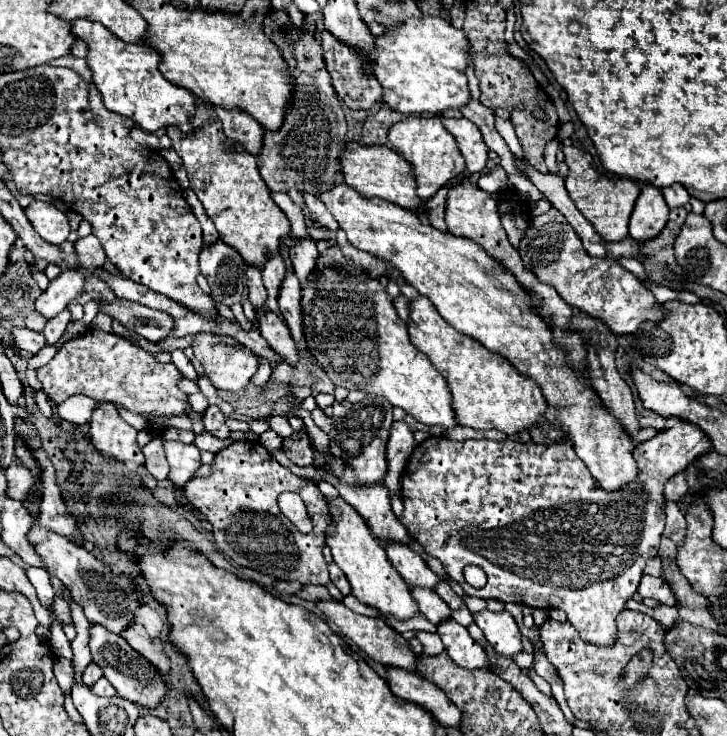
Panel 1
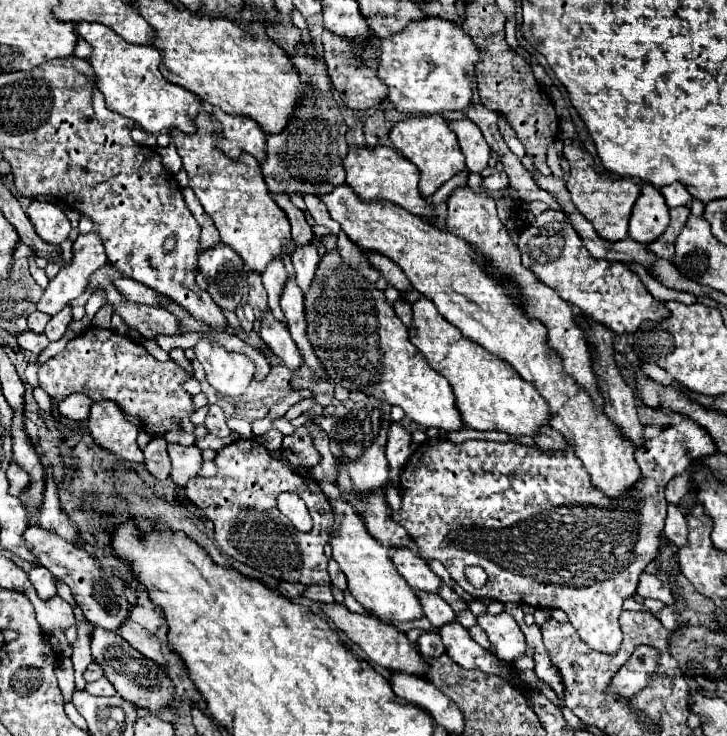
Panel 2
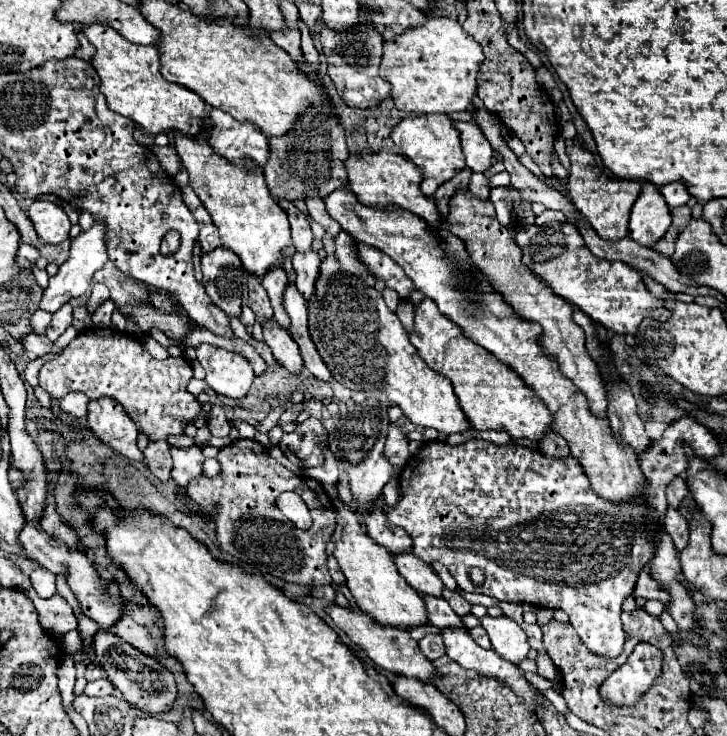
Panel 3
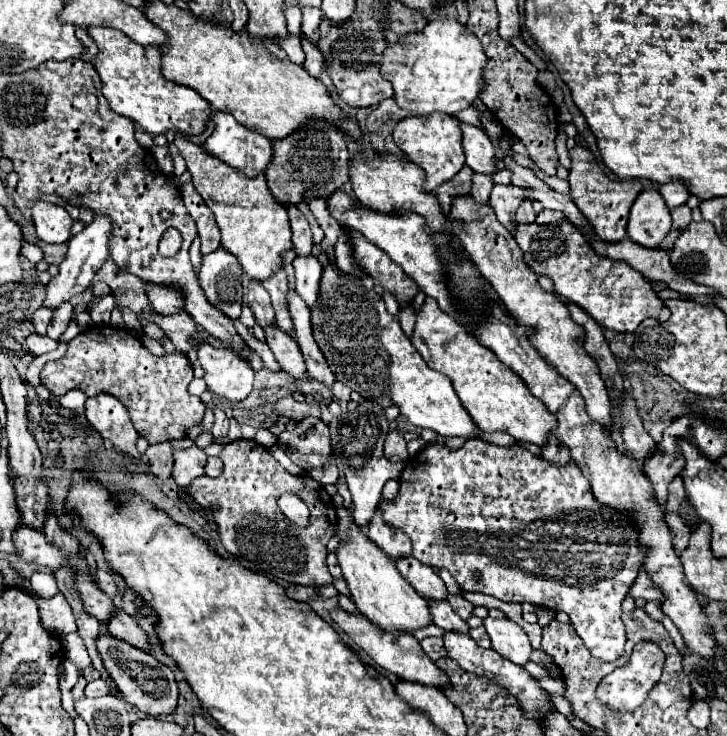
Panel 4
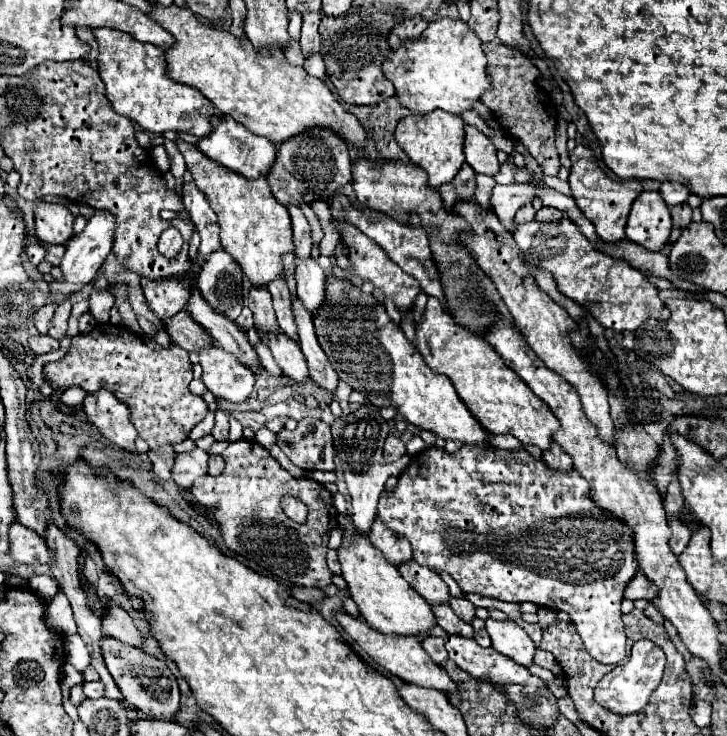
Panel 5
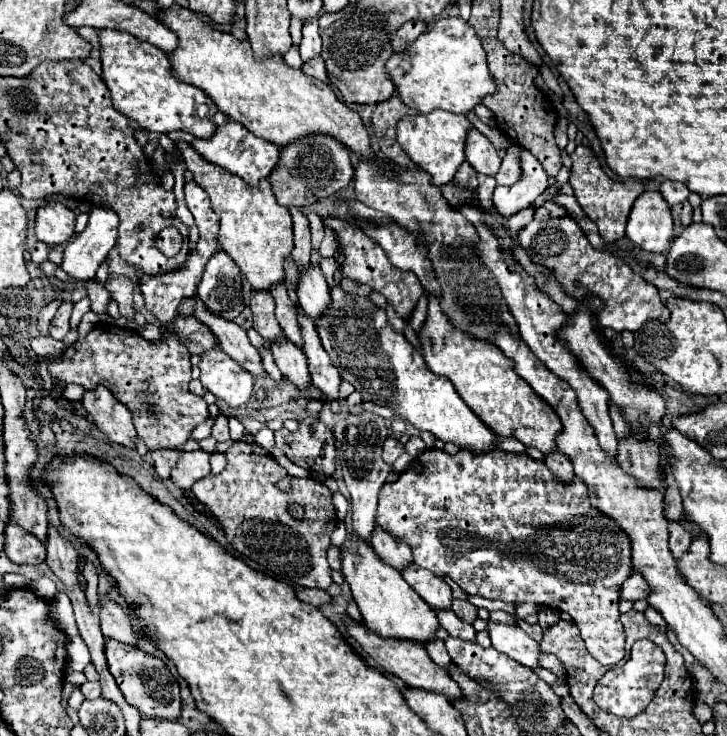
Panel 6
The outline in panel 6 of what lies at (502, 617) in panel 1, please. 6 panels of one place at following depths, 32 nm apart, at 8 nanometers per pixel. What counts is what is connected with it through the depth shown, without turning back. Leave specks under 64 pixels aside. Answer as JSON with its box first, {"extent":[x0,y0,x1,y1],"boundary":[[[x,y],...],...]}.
{"extent":[488,622,540,668],"boundary":[[[488,622],[488,634],[492,638],[492,646],[514,658],[516,662],[528,666],[528,668],[540,668],[540,644],[532,640],[520,626],[506,626],[506,624],[494,624]]]}

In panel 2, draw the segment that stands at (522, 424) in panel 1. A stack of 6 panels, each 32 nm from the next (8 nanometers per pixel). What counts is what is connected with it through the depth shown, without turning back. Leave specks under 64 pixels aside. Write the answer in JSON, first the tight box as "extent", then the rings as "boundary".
{"extent":[410,298,550,438],"boundary":[[[420,298],[414,306],[414,320],[410,328],[410,342],[420,350],[426,362],[440,372],[452,386],[456,406],[462,412],[462,420],[474,430],[500,430],[510,436],[534,438],[548,422],[550,410],[544,398],[532,384],[516,374],[516,370],[486,348],[464,338],[454,324],[450,324],[428,298]]]}

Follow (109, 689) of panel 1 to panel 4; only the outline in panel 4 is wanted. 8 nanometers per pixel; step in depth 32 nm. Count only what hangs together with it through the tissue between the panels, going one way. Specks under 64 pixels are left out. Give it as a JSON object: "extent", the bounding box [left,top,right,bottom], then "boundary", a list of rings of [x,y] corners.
{"extent":[84,680,108,698],"boundary":[[[94,680],[94,682],[88,682],[86,688],[84,688],[86,696],[88,698],[98,698],[98,696],[106,696],[108,694],[108,688],[102,680]]]}

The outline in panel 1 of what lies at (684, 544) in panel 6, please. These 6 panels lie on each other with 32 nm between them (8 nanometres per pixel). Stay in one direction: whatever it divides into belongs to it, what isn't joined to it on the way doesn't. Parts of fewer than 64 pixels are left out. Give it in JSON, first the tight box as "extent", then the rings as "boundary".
{"extent":[664,502,686,544],"boundary":[[[666,502],[666,528],[664,536],[674,544],[682,544],[686,538],[686,520],[674,502]]]}

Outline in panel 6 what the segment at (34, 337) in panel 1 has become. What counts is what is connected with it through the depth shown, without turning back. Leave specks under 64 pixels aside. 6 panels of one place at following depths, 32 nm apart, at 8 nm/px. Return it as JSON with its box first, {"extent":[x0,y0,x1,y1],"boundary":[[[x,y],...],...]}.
{"extent":[30,336,66,358],"boundary":[[[38,336],[38,338],[32,338],[32,340],[30,340],[30,346],[32,346],[32,350],[36,352],[38,358],[56,356],[56,354],[60,356],[60,354],[66,350],[64,342],[62,342],[62,340],[54,340],[52,336]]]}

